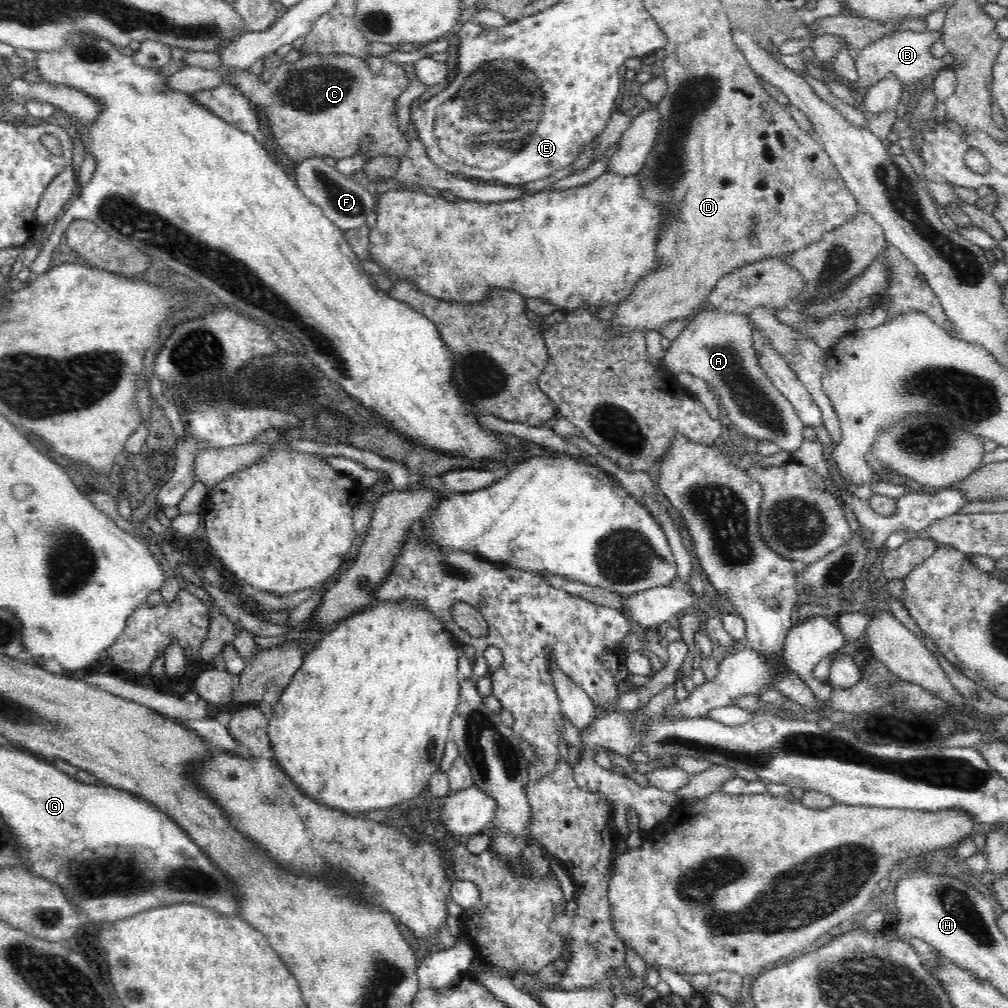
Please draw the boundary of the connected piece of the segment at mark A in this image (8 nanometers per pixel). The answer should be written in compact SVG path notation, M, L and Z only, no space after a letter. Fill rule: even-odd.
M705 306L686 322L682 334L671 341L665 352L664 367L674 376L687 372L704 379L714 393L722 413L737 426L752 443L770 441L787 452L796 452L804 437L805 425L792 403L786 399L762 371L758 353L752 346L753 323L748 314L724 312Z

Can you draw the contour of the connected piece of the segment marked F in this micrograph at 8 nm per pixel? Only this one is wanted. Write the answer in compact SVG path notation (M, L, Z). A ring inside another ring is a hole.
M321 158L305 159L291 171L291 175L304 196L319 206L323 213L344 231L364 226L366 216L376 211L376 202L362 180L342 174L336 167L326 164Z

